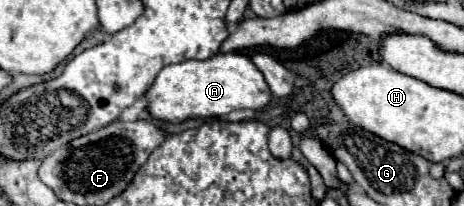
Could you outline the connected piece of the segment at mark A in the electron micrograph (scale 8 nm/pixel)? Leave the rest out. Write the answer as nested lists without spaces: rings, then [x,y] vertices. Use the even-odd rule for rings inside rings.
[[[219,53],[209,59],[189,59],[163,67],[149,91],[145,91],[147,111],[153,119],[165,123],[185,123],[193,117],[219,117],[235,109],[263,109],[271,91],[263,73],[241,53]]]

